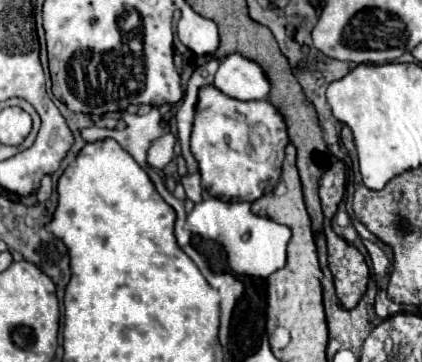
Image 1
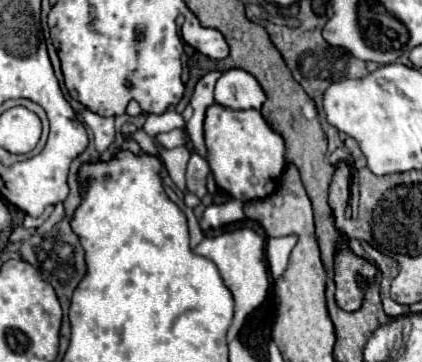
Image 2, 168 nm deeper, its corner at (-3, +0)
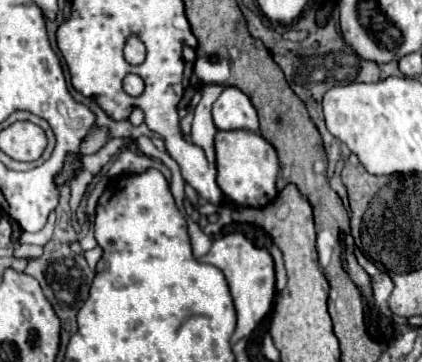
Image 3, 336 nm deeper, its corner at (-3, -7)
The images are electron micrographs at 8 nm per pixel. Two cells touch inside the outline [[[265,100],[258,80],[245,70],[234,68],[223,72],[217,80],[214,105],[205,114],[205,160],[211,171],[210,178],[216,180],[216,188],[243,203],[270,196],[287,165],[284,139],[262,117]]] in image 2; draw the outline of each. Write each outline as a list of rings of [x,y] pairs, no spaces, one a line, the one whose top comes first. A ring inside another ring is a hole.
[[[234,68],[222,73],[214,90],[214,103],[231,111],[262,111],[266,95],[258,80],[245,70]]]
[[[215,104],[208,108],[204,119],[205,143],[207,146],[207,164],[211,171],[210,178],[216,180],[216,188],[225,191],[231,199],[248,203],[251,200],[266,198],[276,190],[280,177],[287,165],[284,139],[266,123],[262,111],[248,109],[231,111],[226,107]]]

